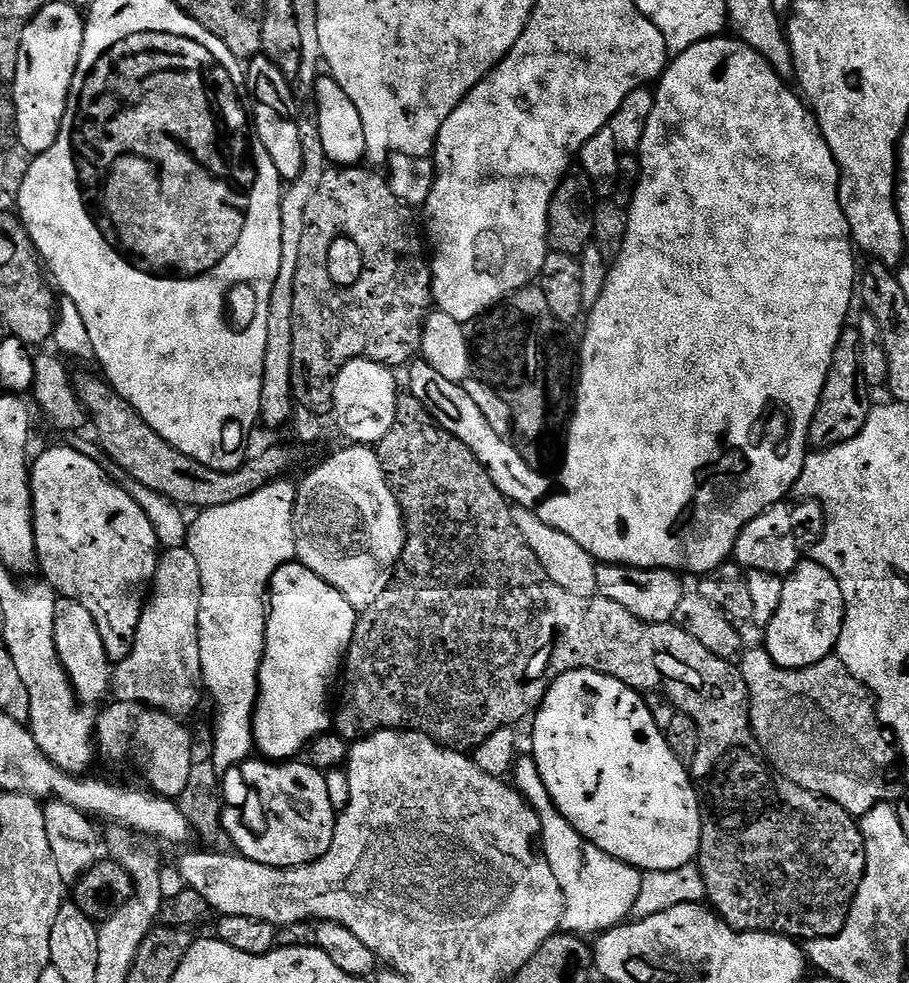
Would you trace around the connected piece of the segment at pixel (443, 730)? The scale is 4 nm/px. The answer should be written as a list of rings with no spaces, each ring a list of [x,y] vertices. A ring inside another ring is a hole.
[[[410,394],[397,395],[394,426],[390,426],[390,434],[382,438],[376,453],[382,462],[382,470],[388,476],[390,490],[404,515],[406,539],[392,581],[386,586],[386,590],[382,590],[374,606],[365,608],[359,613],[354,638],[348,647],[346,663],[342,668],[344,705],[341,706],[340,713],[337,711],[334,716],[336,735],[349,742],[355,742],[381,730],[411,730],[423,732],[440,747],[449,748],[452,752],[472,754],[478,746],[482,746],[482,742],[486,742],[490,734],[494,734],[494,730],[519,725],[519,720],[524,720],[527,716],[529,719],[543,702],[548,687],[567,672],[590,670],[598,674],[606,674],[641,694],[662,693],[673,704],[676,711],[684,713],[696,723],[700,735],[700,745],[690,765],[690,775],[692,783],[696,786],[696,797],[700,800],[702,834],[698,867],[706,882],[707,903],[735,932],[772,932],[776,936],[787,936],[797,942],[837,936],[846,926],[852,899],[866,870],[864,836],[860,833],[857,817],[842,810],[842,806],[838,806],[832,800],[825,800],[815,792],[808,792],[802,786],[790,782],[764,759],[764,751],[760,749],[760,743],[752,734],[752,721],[748,719],[748,687],[739,667],[733,661],[718,658],[718,654],[710,654],[710,650],[706,650],[706,646],[702,646],[698,638],[690,638],[690,634],[686,634],[686,630],[682,630],[674,622],[671,624],[642,622],[642,618],[634,618],[630,610],[618,606],[618,602],[610,602],[610,598],[599,594],[595,596],[570,594],[562,590],[562,586],[558,586],[558,582],[554,582],[550,574],[542,570],[542,562],[538,562],[534,550],[526,546],[526,538],[522,538],[522,530],[518,530],[512,517],[513,509],[510,507],[509,500],[496,489],[494,482],[490,482],[486,470],[476,461],[470,446],[466,446],[466,442],[462,442],[454,434],[438,427],[431,414],[422,406],[422,402],[418,402],[418,398]]]

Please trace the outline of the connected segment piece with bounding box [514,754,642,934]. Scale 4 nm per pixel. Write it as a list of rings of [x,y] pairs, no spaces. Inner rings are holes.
[[[524,754],[514,765],[514,787],[540,819],[540,842],[544,857],[550,862],[550,870],[554,870],[554,878],[558,878],[558,886],[562,886],[564,895],[565,933],[599,934],[623,924],[632,915],[634,902],[638,900],[641,871],[632,868],[618,858],[610,858],[598,846],[594,846],[554,806],[550,794],[546,790],[546,782],[542,782],[542,774],[538,774],[538,766],[531,755]]]

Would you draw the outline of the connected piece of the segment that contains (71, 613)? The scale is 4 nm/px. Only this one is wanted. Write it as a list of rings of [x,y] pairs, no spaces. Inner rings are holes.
[[[57,599],[55,634],[60,661],[68,671],[72,689],[85,705],[96,706],[104,695],[109,695],[114,664],[108,659],[106,646],[102,644],[102,634],[98,632],[94,618],[90,618],[90,610],[86,610],[86,606],[77,600]]]

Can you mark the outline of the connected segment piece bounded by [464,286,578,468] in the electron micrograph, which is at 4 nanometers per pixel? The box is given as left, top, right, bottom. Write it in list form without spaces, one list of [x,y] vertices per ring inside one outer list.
[[[538,286],[520,288],[517,292],[493,304],[483,316],[464,324],[464,333],[468,343],[468,355],[472,357],[475,375],[489,384],[510,406],[512,415],[512,432],[516,451],[521,461],[532,468],[540,468],[544,464],[544,447],[551,442],[552,436],[565,431],[574,408],[574,373],[578,368],[578,356],[574,344],[568,341],[569,329],[561,324],[554,314],[550,314],[550,306],[546,306],[546,294]]]

